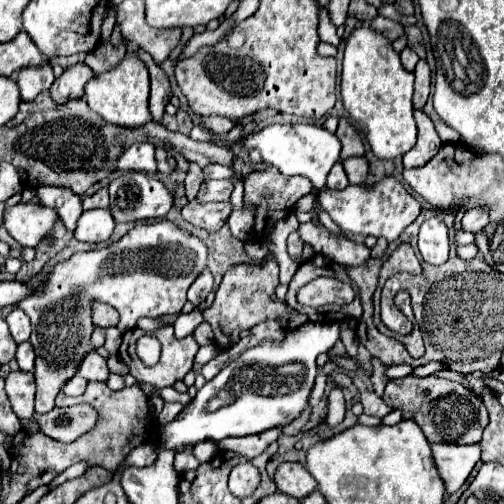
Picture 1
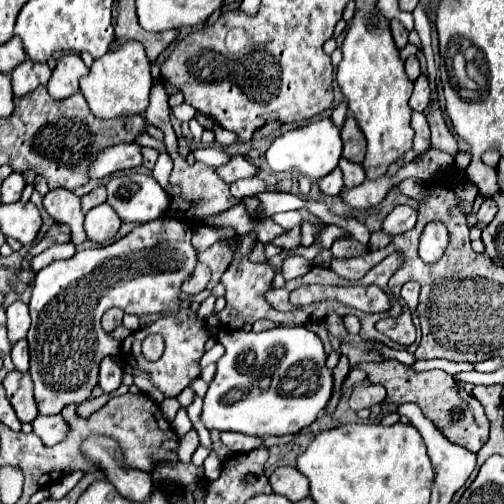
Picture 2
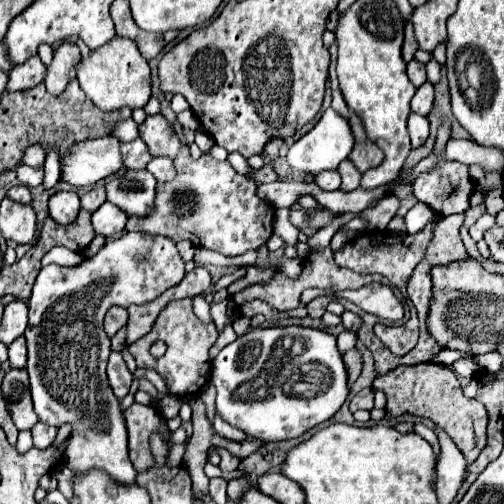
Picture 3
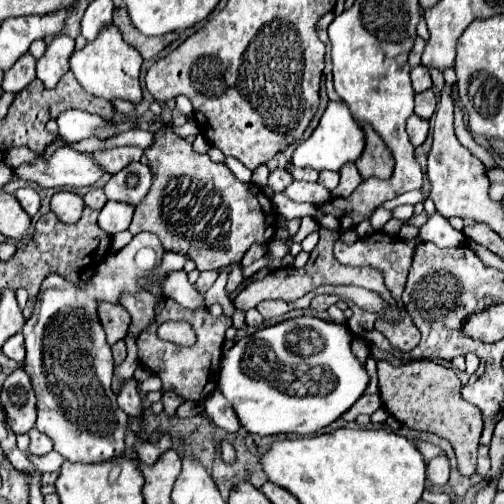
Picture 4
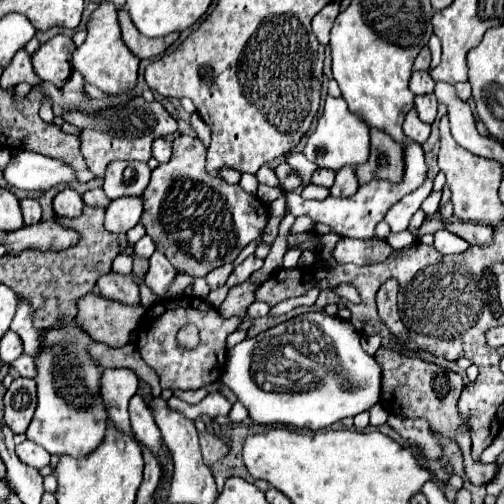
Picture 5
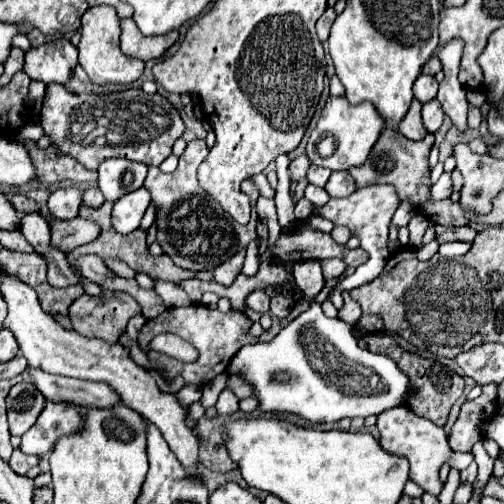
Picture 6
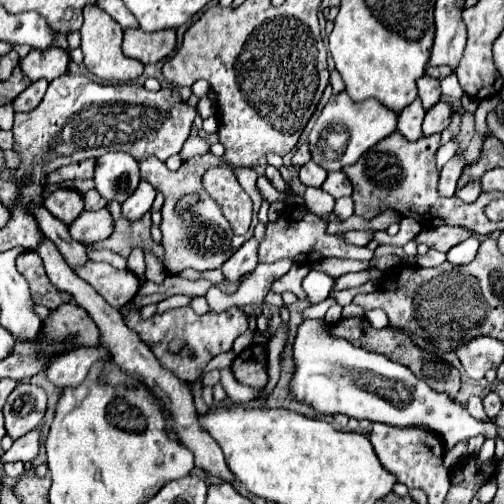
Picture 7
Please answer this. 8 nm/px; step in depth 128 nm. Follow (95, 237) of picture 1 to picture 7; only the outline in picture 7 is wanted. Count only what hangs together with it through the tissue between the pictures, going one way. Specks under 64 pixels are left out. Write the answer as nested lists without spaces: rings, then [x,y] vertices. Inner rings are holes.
[[[142,180],[138,184],[136,192],[122,204],[124,216],[128,216],[128,220],[138,220],[140,216],[144,216],[152,208],[154,196],[156,196],[156,190],[148,182]]]

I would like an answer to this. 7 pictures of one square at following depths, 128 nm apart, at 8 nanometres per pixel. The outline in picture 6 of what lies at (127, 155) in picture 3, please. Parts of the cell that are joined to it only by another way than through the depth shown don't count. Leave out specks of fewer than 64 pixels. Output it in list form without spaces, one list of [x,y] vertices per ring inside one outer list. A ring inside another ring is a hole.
[[[48,84],[44,104],[40,110],[40,126],[44,126],[44,134],[50,136],[50,144],[58,148],[58,152],[74,156],[84,168],[96,170],[98,164],[106,158],[120,156],[144,164],[162,164],[170,154],[174,142],[184,134],[184,122],[180,112],[160,94],[146,94],[144,90],[124,90],[112,94],[72,94],[64,84]]]

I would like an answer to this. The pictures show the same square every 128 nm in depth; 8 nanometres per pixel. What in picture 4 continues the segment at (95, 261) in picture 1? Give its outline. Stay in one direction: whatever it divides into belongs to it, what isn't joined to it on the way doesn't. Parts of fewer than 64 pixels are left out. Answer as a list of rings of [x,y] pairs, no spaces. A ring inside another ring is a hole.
[[[142,232],[124,246],[116,256],[108,254],[102,264],[98,264],[98,274],[90,284],[84,284],[80,290],[74,284],[68,284],[60,276],[48,276],[42,284],[36,310],[32,318],[24,324],[22,334],[26,338],[26,374],[32,380],[36,394],[36,430],[46,434],[54,442],[54,450],[60,452],[68,462],[104,462],[114,456],[120,456],[126,450],[124,432],[128,426],[128,416],[118,408],[116,394],[110,388],[112,382],[112,352],[106,344],[104,330],[96,316],[98,302],[118,302],[122,292],[140,292],[144,290],[138,284],[138,278],[148,278],[162,260],[164,248],[154,234]],[[172,272],[162,282],[162,294],[176,300],[184,308],[204,308],[204,298],[200,292],[196,292],[184,272]]]

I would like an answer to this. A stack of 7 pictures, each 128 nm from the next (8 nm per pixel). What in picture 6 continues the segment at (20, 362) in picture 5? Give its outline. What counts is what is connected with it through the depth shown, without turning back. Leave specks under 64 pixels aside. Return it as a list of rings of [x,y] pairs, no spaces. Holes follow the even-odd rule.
[[[28,368],[34,378],[36,388],[44,394],[46,400],[70,402],[78,406],[100,406],[110,408],[120,402],[120,396],[108,388],[108,384],[92,384],[76,378],[52,376],[48,372],[36,372],[36,368]]]

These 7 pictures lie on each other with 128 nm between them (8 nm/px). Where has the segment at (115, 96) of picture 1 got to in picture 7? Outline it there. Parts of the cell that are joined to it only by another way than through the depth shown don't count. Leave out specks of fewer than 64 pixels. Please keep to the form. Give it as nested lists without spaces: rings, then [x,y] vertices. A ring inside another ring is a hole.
[[[90,4],[84,8],[84,24],[80,28],[82,32],[82,52],[84,52],[84,64],[86,68],[102,78],[102,80],[116,80],[116,82],[130,82],[136,80],[144,72],[144,64],[140,60],[128,58],[122,54],[122,36],[124,30],[120,24],[116,24],[104,10],[100,10],[96,4]]]

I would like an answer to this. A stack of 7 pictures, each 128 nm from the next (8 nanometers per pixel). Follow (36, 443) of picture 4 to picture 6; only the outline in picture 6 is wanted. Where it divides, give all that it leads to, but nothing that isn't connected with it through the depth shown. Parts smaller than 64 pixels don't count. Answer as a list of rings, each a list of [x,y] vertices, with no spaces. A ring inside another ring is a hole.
[[[18,448],[12,452],[12,458],[10,458],[10,462],[8,462],[8,466],[16,472],[16,474],[26,474],[32,466],[36,466],[38,464],[38,458],[36,456],[24,456]]]

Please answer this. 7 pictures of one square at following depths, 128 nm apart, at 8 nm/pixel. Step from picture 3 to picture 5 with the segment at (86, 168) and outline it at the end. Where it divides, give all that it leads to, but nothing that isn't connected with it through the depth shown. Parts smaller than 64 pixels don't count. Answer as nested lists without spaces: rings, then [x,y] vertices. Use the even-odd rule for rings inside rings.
[[[30,150],[12,152],[8,166],[2,170],[2,176],[14,188],[40,192],[46,192],[56,184],[76,180],[72,168],[60,164],[60,160],[52,160]]]

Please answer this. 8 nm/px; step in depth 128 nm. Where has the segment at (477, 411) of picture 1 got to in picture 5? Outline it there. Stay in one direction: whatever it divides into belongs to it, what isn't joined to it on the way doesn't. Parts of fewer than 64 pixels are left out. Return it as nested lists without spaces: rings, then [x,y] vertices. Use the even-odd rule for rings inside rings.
[[[380,348],[376,354],[376,360],[384,368],[384,392],[382,392],[382,406],[396,416],[408,416],[408,418],[426,418],[432,424],[432,430],[442,436],[456,438],[460,444],[460,450],[464,454],[464,464],[466,464],[466,478],[474,484],[488,484],[494,480],[498,474],[496,464],[478,464],[470,456],[470,432],[466,428],[466,420],[458,414],[458,398],[464,388],[464,380],[460,374],[446,370],[438,364],[424,362],[420,358],[410,358],[404,356],[396,350],[390,348]]]

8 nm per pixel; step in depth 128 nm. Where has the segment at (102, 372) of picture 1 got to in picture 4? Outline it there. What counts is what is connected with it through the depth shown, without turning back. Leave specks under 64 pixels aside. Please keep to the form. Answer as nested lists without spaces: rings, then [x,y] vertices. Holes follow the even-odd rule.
[[[126,384],[124,386],[124,392],[120,392],[118,396],[118,406],[130,416],[130,418],[140,418],[142,414],[142,398],[138,394],[138,388],[134,384]]]

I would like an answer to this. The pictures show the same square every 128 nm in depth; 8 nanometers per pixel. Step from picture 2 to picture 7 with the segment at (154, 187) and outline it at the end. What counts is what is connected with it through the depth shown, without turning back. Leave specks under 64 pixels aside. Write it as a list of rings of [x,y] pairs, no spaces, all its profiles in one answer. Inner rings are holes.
[[[108,152],[96,160],[94,182],[108,202],[124,202],[140,182],[138,162],[126,152]]]

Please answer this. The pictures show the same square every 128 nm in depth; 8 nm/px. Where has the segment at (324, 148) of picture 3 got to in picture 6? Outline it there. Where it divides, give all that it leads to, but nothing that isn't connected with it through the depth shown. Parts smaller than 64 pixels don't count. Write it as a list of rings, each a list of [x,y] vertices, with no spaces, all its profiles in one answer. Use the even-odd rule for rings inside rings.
[[[330,96],[324,110],[322,110],[322,116],[316,124],[316,130],[308,138],[306,154],[312,160],[312,164],[316,164],[316,166],[330,168],[330,170],[348,170],[350,166],[364,164],[364,160],[368,158],[368,154],[370,154],[372,146],[376,144],[382,130],[384,130],[384,118],[378,114],[378,110],[376,110],[376,106],[372,106],[372,102],[350,106],[350,102],[344,96],[340,96],[340,98]],[[328,134],[336,138],[338,146],[336,146],[336,152],[332,156],[322,158],[322,156],[318,156],[316,144],[322,136],[328,136]]]

